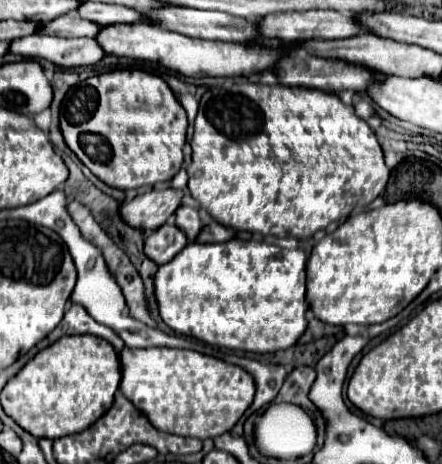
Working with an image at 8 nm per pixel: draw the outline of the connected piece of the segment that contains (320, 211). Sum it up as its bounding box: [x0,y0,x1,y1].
[187,81,389,239]

